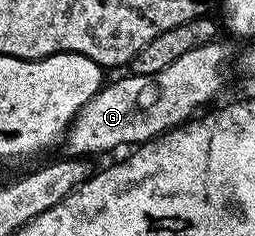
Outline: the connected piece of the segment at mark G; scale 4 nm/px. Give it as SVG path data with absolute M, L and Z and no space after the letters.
M219 41L203 43L190 53L182 53L174 65L166 65L166 69L149 75L125 74L125 79L116 79L101 87L100 92L76 115L76 120L68 128L66 136L67 154L72 157L89 157L88 155L104 155L107 151L116 151L127 143L139 145L166 133L172 127L179 127L188 122L201 109L207 108L212 98L224 87L224 70L228 67L228 47Z

